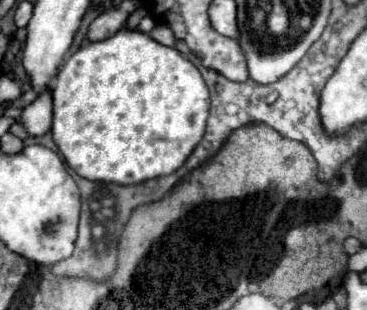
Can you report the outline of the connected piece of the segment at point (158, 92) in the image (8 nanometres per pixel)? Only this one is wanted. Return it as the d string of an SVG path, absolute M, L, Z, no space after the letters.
M121 29L113 37L87 43L57 73L53 87L53 139L67 165L89 181L137 185L175 173L201 143L209 117L209 89L199 69L177 49L153 41L147 33Z

